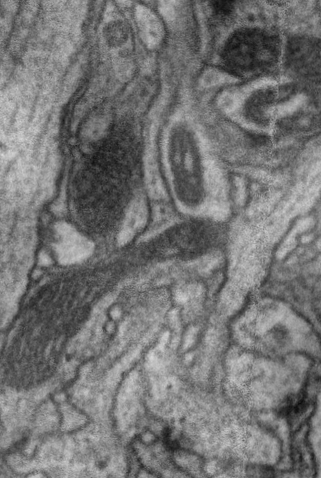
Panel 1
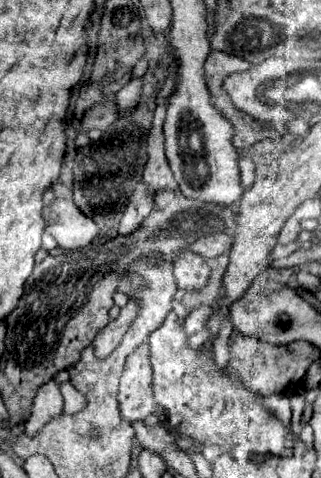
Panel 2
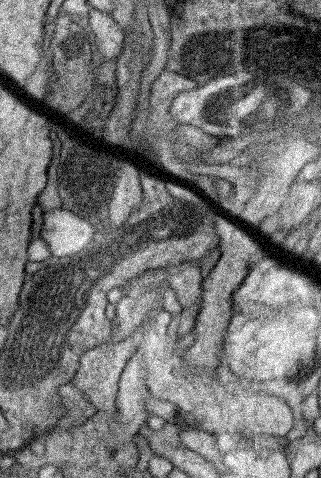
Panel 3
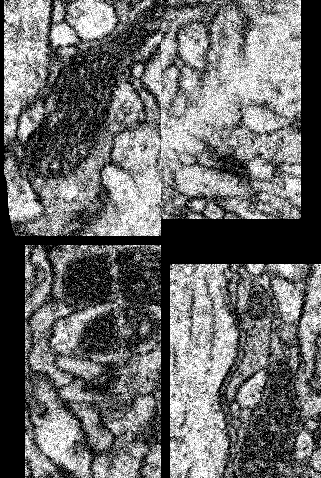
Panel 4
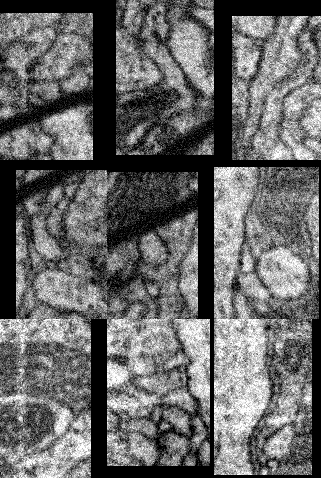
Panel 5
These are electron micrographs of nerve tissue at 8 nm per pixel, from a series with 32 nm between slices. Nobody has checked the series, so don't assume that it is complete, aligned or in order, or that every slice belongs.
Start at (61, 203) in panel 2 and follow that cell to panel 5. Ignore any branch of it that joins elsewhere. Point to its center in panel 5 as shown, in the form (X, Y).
(283, 272)

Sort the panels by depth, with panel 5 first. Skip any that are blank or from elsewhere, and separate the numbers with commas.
5, 4, 3, 1, 2

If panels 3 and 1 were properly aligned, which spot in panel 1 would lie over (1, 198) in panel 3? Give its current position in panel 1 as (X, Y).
(12, 202)

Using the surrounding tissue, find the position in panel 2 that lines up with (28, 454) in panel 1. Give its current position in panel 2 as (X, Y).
(30, 436)

